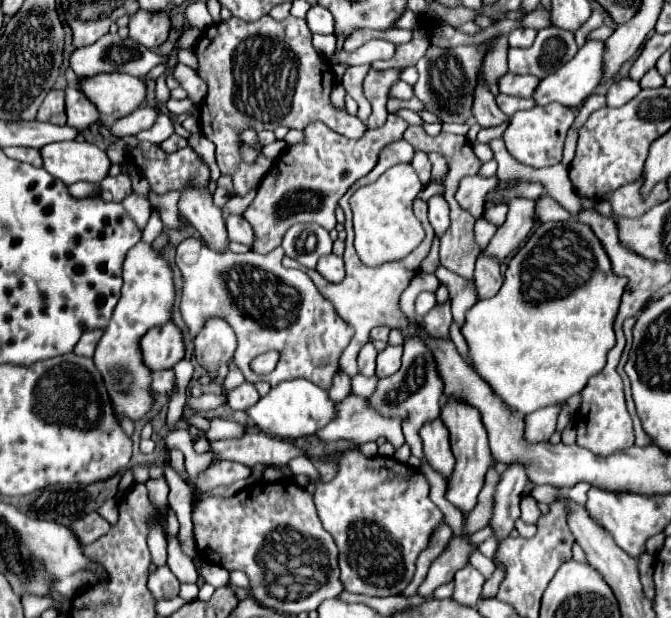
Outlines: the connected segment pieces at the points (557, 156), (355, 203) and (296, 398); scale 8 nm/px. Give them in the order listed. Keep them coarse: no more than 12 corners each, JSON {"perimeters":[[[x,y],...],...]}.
{"perimeters":[[[534,106],[510,118],[508,152],[544,168],[562,160],[574,112]],[[396,164],[352,194],[354,248],[366,266],[424,240],[412,212],[422,184]],[[283,381],[246,414],[268,436],[310,436],[334,418],[328,392]]]}

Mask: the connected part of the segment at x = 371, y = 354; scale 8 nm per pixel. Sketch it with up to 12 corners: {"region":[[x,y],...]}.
{"region":[[368,342],[358,356],[360,374],[374,376],[376,348]]}

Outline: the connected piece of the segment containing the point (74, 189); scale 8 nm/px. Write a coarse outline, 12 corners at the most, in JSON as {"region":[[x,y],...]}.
{"region":[[76,182],[68,186],[72,196],[90,196],[100,188],[92,182]]}

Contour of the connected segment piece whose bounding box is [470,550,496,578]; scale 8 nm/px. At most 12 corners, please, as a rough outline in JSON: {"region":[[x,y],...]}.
{"region":[[476,550],[470,564],[484,576],[492,576],[494,562]]}

